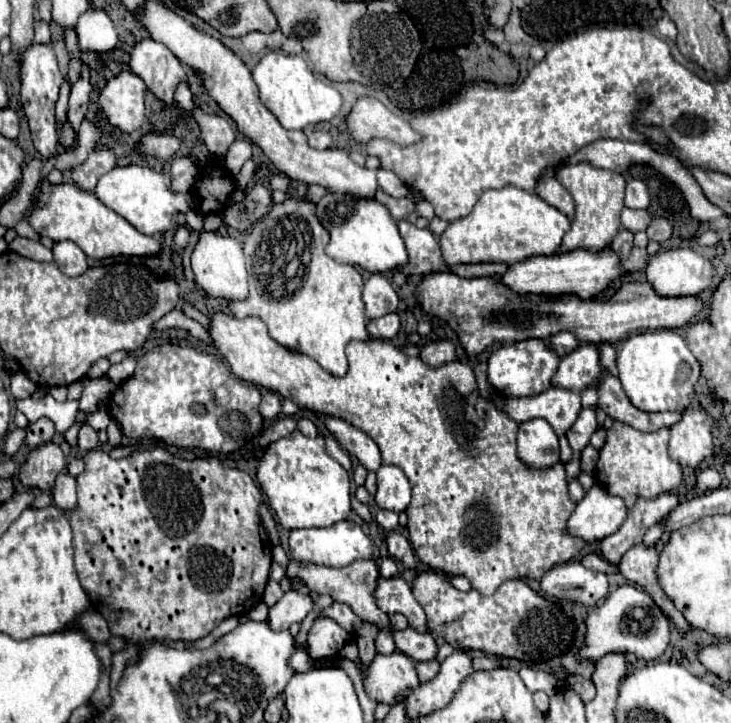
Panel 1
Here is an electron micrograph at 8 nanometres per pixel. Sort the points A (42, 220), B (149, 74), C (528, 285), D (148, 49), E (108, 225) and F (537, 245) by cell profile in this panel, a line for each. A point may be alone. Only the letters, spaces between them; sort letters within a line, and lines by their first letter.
A E
B D
C
F

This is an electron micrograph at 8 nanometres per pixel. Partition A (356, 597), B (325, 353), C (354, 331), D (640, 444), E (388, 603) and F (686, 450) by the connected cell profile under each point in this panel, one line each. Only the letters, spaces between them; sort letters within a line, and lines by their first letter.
A
B C
D
E
F

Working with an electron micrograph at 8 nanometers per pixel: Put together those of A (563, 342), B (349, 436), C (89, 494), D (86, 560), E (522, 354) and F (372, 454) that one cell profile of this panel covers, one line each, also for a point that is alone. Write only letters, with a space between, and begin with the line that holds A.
A
B F
C D
E

